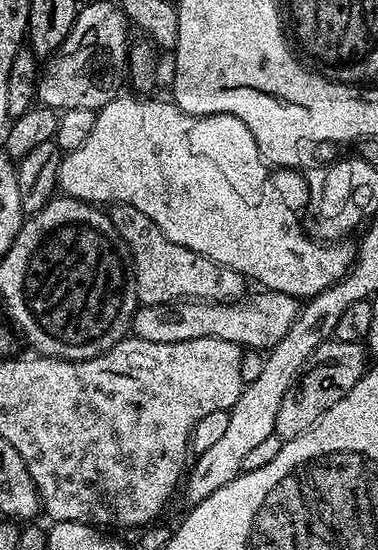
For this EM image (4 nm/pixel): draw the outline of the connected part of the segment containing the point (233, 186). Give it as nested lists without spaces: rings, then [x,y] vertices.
[[[148,95],[132,96],[136,97],[118,96],[110,103],[106,103],[106,107],[97,109],[94,128],[90,130],[90,135],[83,141],[82,147],[69,149],[61,156],[58,189],[63,196],[75,197],[77,201],[99,203],[104,207],[114,205],[138,207],[138,211],[142,211],[142,215],[146,215],[146,219],[150,219],[154,223],[154,227],[158,227],[158,231],[162,231],[162,235],[166,235],[166,239],[170,239],[170,243],[190,247],[190,251],[198,251],[198,255],[206,255],[217,265],[225,265],[238,271],[249,282],[257,281],[260,284],[257,286],[273,289],[297,299],[317,297],[322,291],[326,291],[348,274],[354,260],[353,246],[344,245],[348,243],[325,243],[316,240],[315,237],[308,236],[298,217],[296,221],[296,213],[292,210],[291,203],[288,202],[307,202],[308,184],[304,182],[304,177],[295,169],[269,167],[264,158],[260,156],[260,149],[256,146],[254,135],[250,135],[250,127],[246,127],[246,123],[242,123],[242,119],[229,113],[212,113],[208,117],[195,117],[182,111],[171,100],[151,101],[153,98]]]

